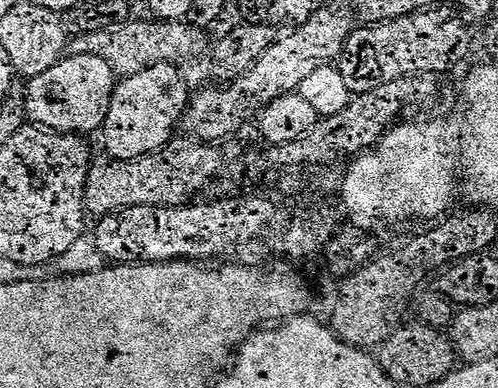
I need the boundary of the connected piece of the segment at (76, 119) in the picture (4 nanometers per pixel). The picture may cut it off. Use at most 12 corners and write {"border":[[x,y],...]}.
{"border":[[62,57],[26,86],[26,117],[63,136],[101,131],[116,75]]}

